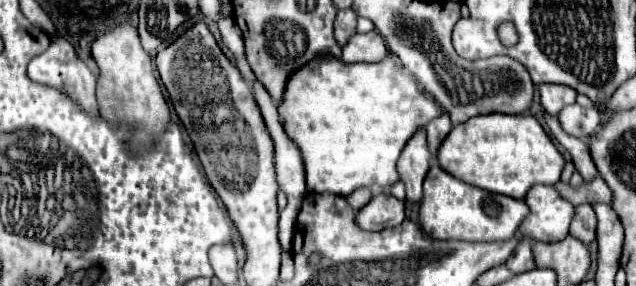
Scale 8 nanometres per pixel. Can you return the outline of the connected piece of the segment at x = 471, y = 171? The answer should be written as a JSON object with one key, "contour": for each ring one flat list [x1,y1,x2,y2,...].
{"contour":[[530,114,474,116,454,126,438,150,438,162,448,174,466,184,518,200,536,184,556,184,566,164,540,122]]}

